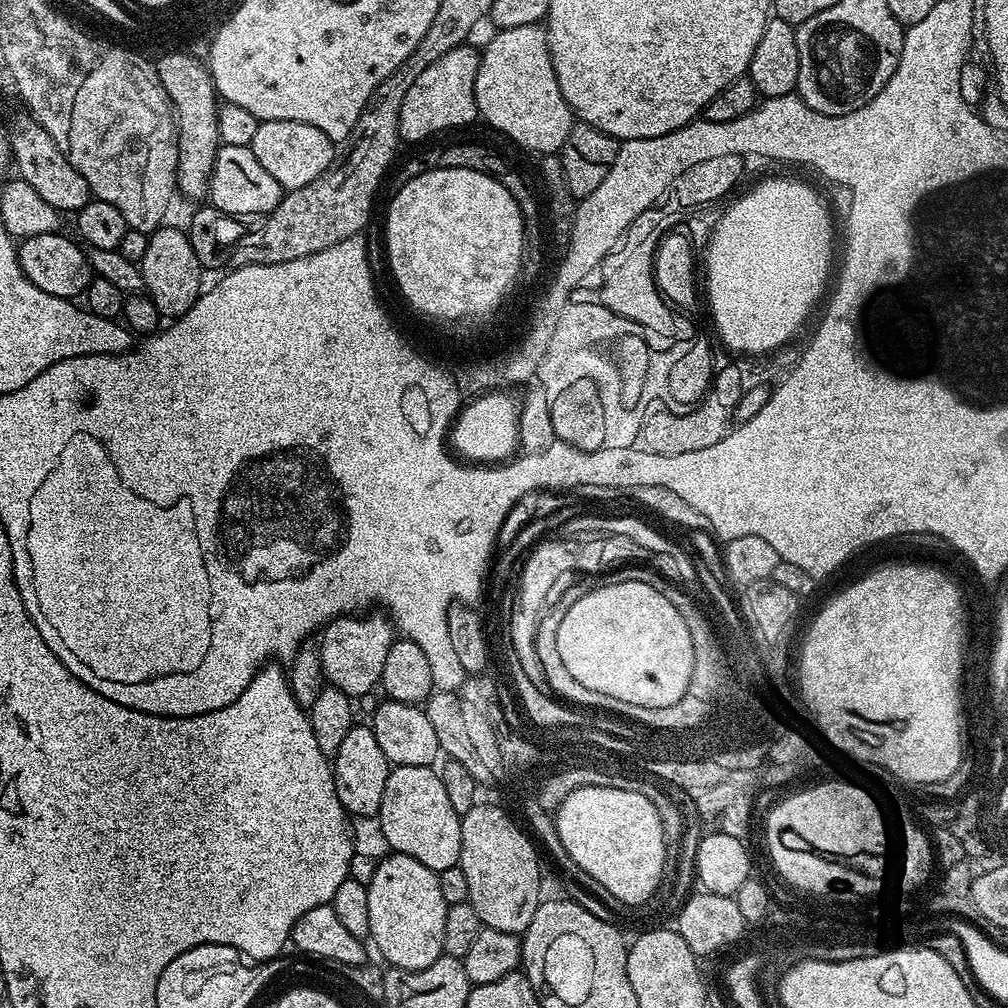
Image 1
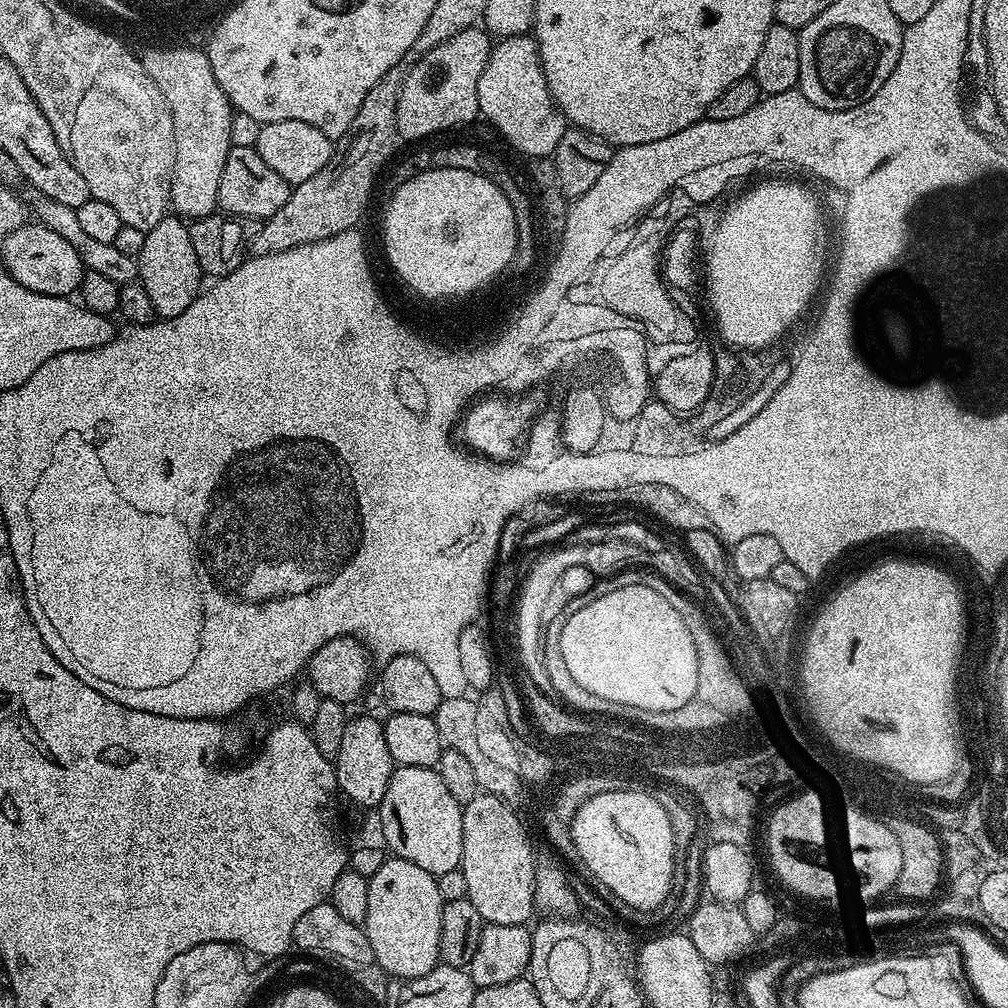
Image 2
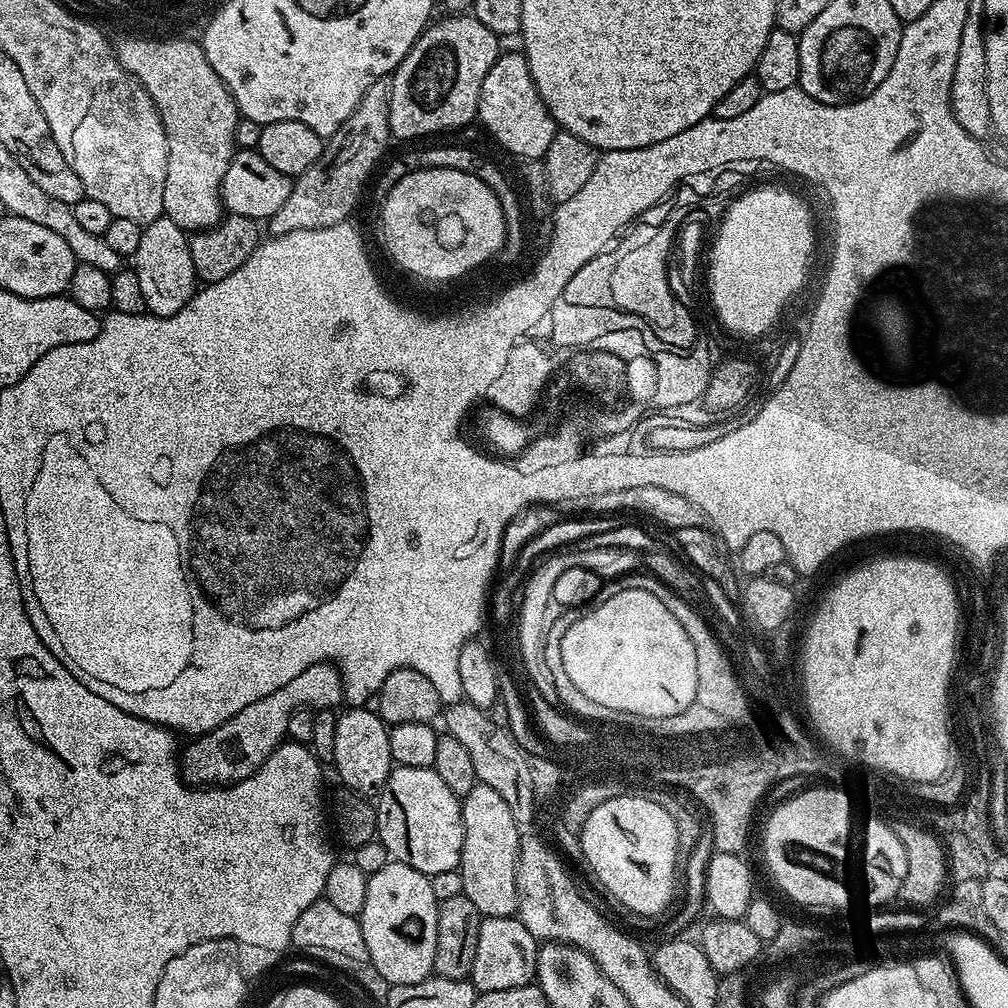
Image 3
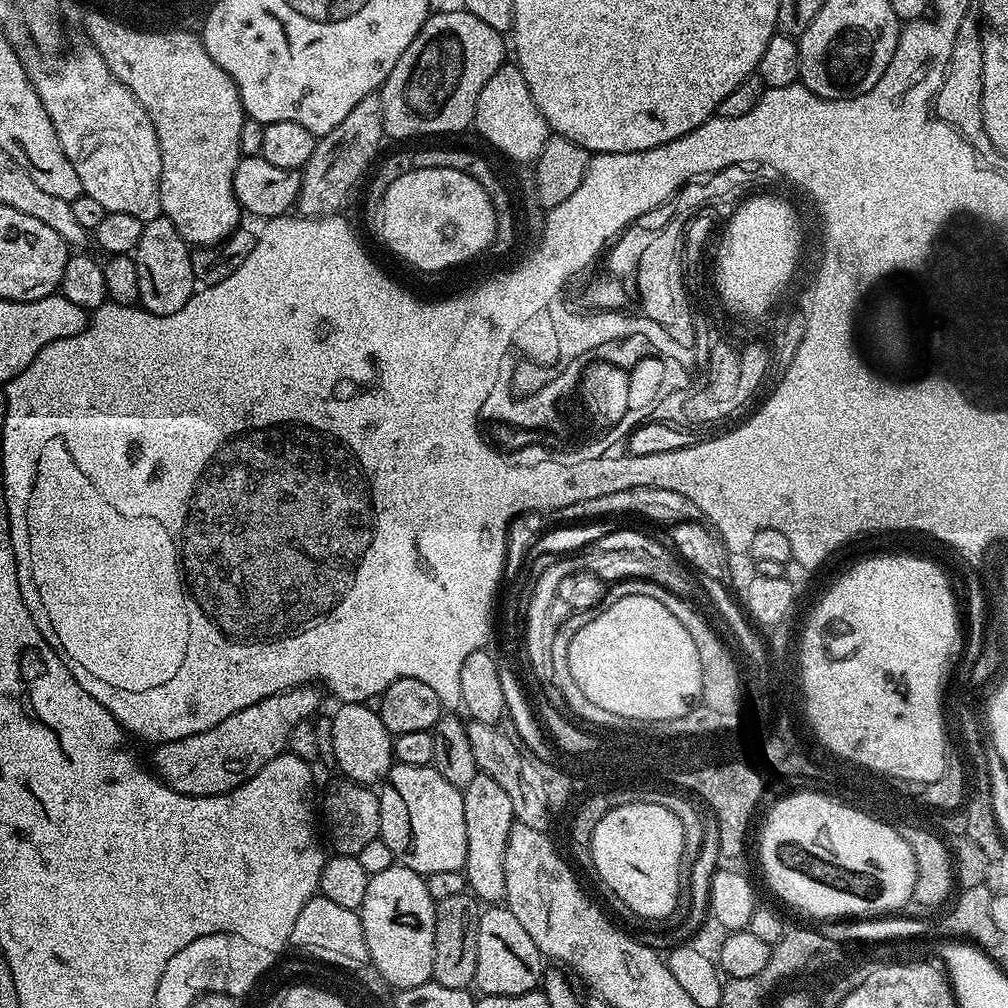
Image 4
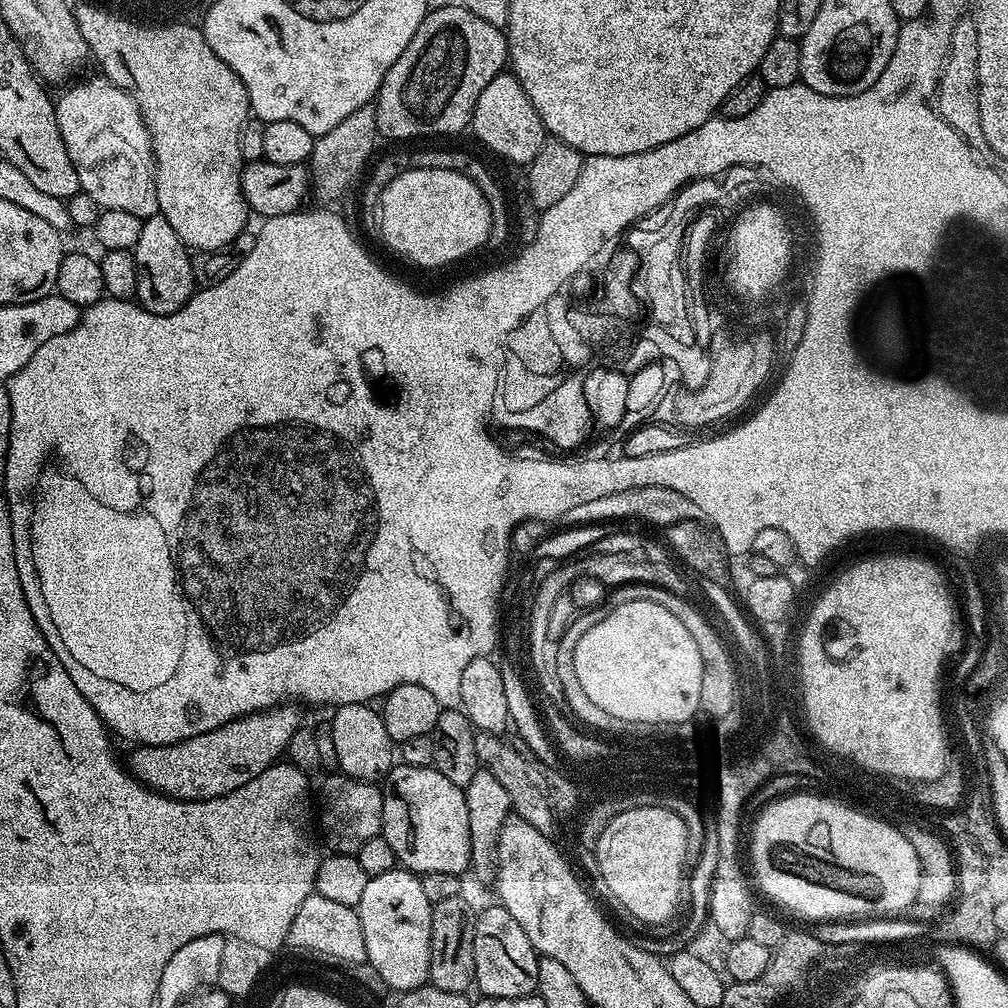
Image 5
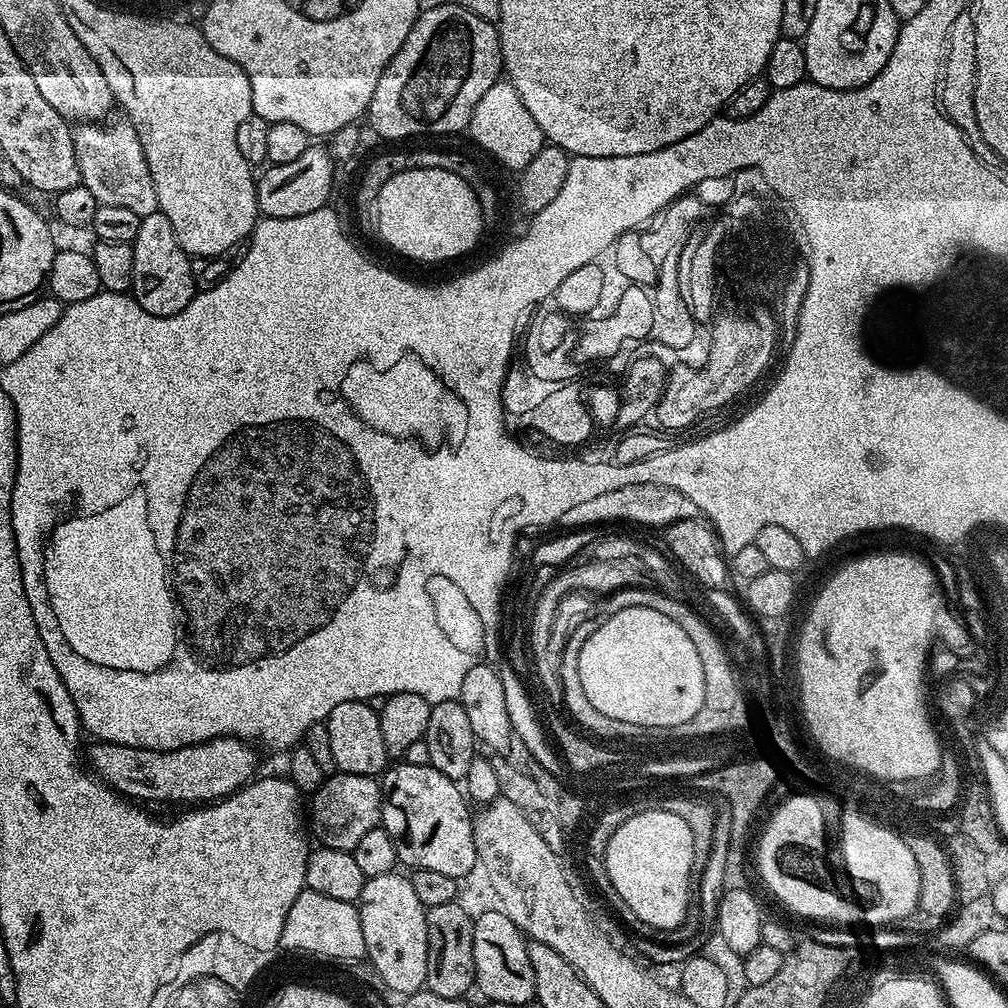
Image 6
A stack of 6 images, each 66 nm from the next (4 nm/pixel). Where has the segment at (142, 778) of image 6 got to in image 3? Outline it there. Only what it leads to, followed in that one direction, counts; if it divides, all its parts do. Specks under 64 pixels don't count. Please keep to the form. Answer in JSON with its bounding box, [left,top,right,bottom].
[178,662,344,786]

